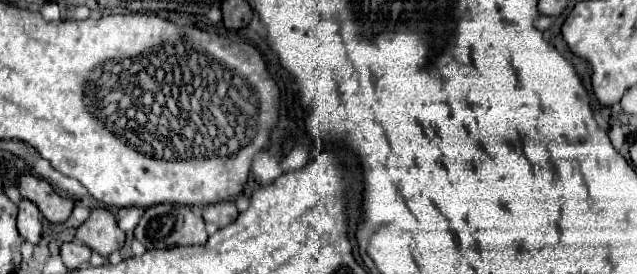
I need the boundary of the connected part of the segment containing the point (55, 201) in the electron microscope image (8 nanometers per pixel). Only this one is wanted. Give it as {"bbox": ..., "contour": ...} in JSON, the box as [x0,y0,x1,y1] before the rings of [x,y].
{"bbox":[16,173,74,223],"contour":[[[26,173],[26,175],[18,177],[16,185],[18,185],[20,197],[32,201],[48,221],[62,223],[70,217],[74,201],[60,197],[48,181],[40,179],[32,173]]]}

